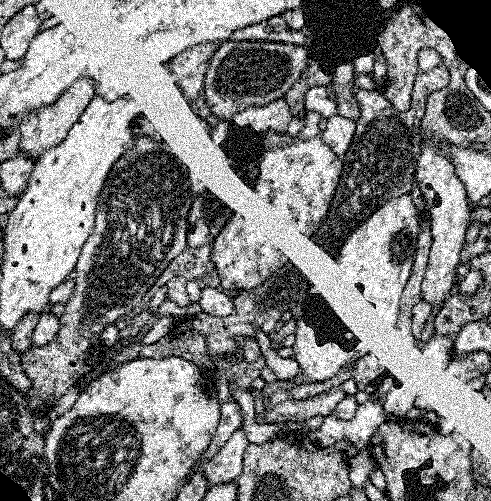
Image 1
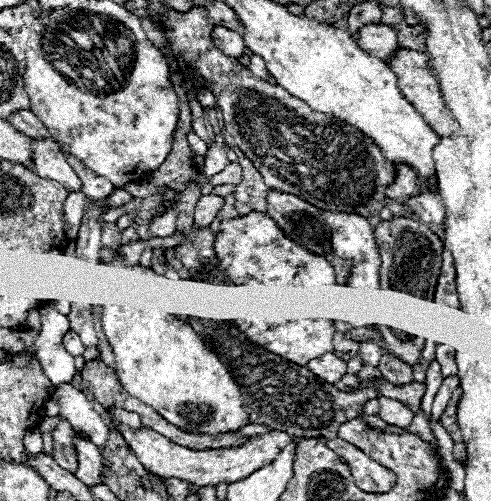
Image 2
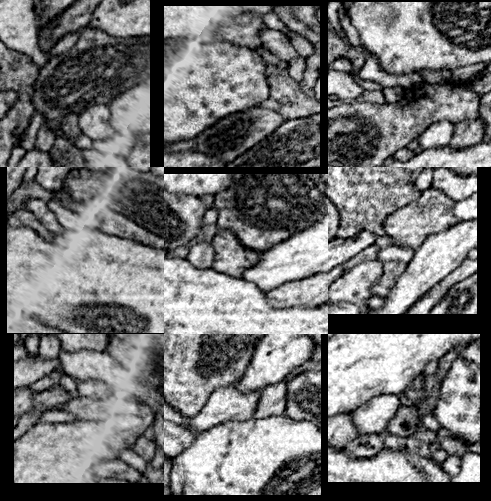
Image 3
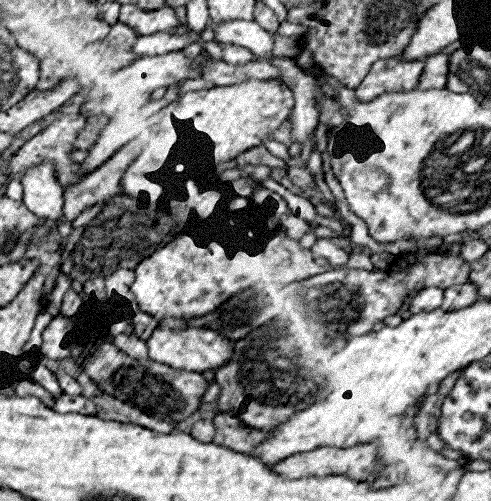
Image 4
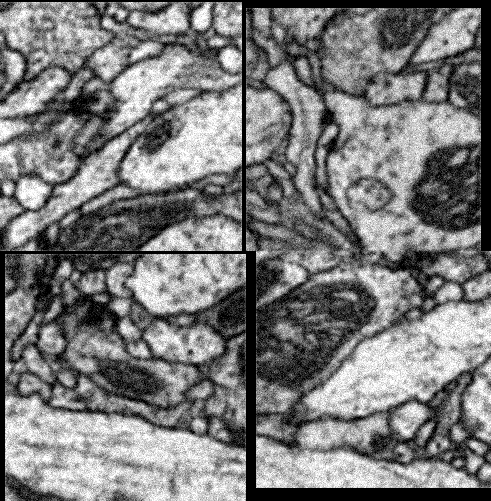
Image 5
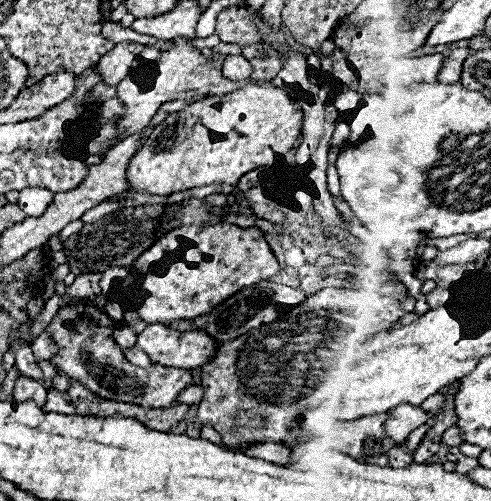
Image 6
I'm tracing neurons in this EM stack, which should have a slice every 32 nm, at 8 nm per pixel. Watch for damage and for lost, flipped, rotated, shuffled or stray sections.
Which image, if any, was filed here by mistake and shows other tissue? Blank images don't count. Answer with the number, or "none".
none

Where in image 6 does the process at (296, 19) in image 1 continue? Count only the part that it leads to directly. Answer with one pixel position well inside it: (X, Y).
(58, 402)

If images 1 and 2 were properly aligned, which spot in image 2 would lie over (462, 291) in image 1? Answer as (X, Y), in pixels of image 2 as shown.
(141, 473)

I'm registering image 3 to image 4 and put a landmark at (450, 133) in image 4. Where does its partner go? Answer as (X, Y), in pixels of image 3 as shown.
(291, 460)

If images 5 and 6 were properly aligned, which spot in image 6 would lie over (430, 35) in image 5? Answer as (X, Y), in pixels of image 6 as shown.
(441, 19)

